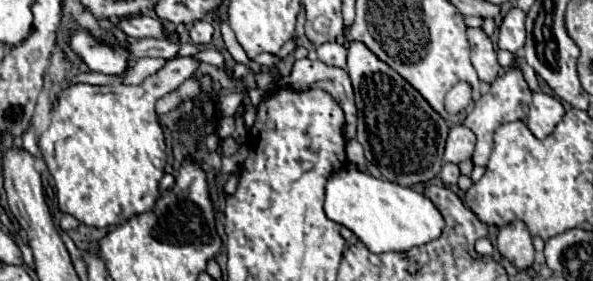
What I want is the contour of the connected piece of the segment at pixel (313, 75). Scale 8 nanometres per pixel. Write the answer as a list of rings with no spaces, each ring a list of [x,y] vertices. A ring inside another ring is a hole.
[[[296,60],[290,76],[276,80],[276,86],[288,86],[292,90],[308,90],[308,88],[324,88],[344,110],[346,114],[346,138],[356,136],[356,106],[354,92],[350,84],[350,76],[342,68],[326,66],[320,60]]]

